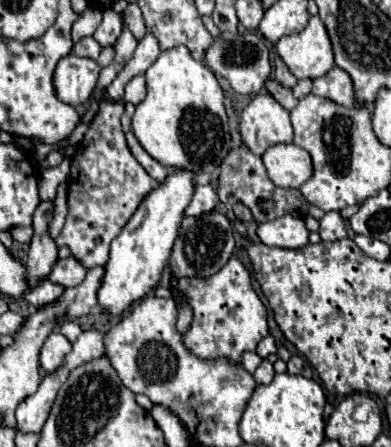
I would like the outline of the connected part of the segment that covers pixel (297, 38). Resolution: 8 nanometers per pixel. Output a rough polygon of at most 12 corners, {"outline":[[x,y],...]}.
{"outline":[[320,17],[282,37],[274,49],[296,79],[334,67]]}

